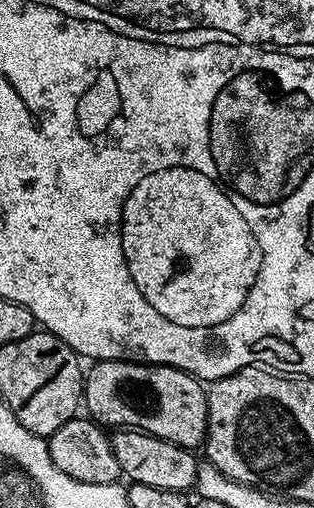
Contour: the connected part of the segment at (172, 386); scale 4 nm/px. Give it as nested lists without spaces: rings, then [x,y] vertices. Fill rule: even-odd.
[[[104,359],[86,372],[82,406],[94,422],[107,429],[134,429],[156,435],[179,447],[195,449],[207,437],[207,393],[204,384],[194,375],[177,367],[148,365],[126,359]]]

